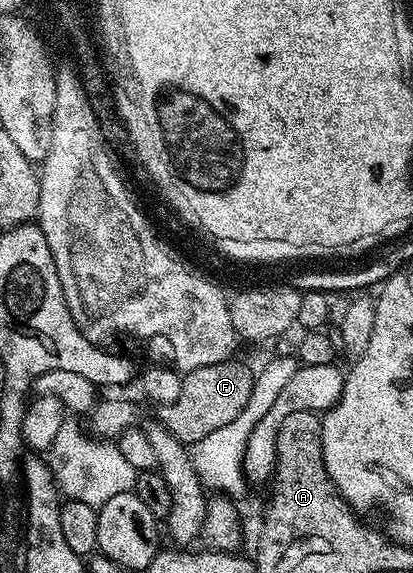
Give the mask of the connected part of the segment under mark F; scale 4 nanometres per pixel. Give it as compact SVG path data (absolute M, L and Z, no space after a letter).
M229 361L218 365L206 365L202 369L187 372L181 381L181 395L176 401L159 408L159 422L165 429L178 437L186 445L202 441L202 437L222 429L242 409L246 409L246 401L250 401L252 392L253 368L248 368L244 363Z

